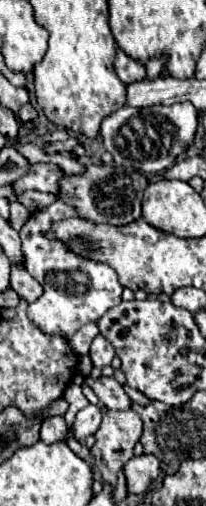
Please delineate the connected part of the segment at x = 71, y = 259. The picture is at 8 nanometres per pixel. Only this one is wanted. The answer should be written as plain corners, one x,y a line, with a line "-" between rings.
55,200
49,208
33,214
21,228
21,242
25,252
27,272
43,286
43,294
37,302
27,306
29,320
45,334
57,334
69,340
85,322
97,322
107,310
121,302
121,284
117,272
111,266
85,260
65,248
61,240
49,240
43,236
45,230
57,220
77,216
75,210
61,200

